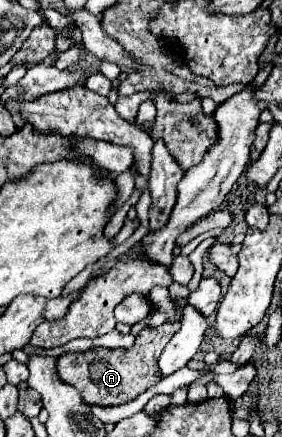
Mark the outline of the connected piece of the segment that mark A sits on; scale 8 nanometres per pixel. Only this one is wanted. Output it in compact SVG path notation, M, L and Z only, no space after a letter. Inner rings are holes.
M168 324L153 328L147 326L137 336L134 346L130 350L106 350L106 348L92 348L88 352L72 352L62 354L56 362L56 370L60 380L68 382L76 390L80 390L82 400L86 404L96 406L118 406L138 398L144 390L156 386L162 376L158 368L158 358L169 340L174 336L180 324Z

